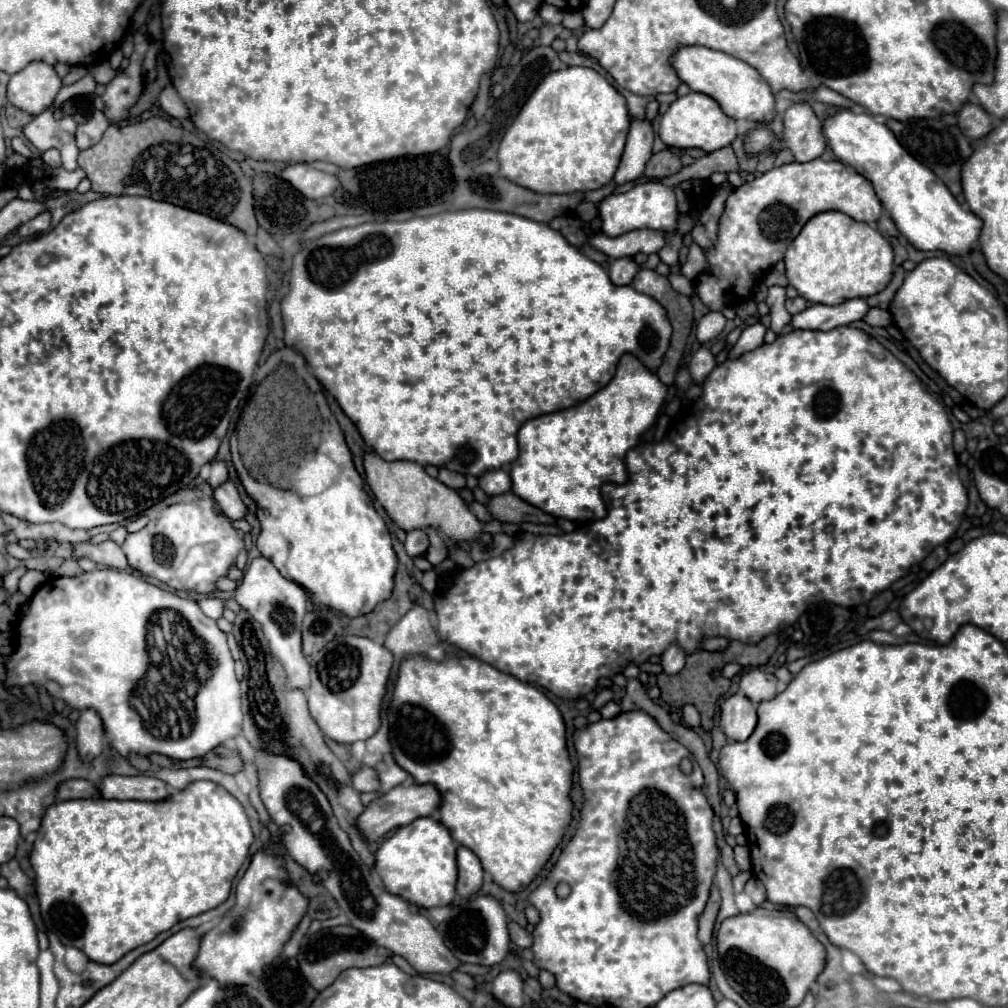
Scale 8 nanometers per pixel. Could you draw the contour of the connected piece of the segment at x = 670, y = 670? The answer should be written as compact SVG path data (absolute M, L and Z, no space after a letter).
M670 646L662 654L662 670L670 676L678 674L684 668L684 660L686 660L686 654L682 652L682 648L680 646Z

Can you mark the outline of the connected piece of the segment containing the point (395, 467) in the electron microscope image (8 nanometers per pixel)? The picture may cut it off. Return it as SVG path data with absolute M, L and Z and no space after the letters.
M368 452L368 454L364 454L364 470L366 470L368 486L374 492L376 500L384 506L388 516L402 530L410 532L412 528L436 526L448 538L452 538L456 542L474 540L474 538L478 538L484 544L490 542L488 534L480 534L478 536L478 532L482 532L482 526L476 520L476 516L466 508L466 504L456 494L456 490L452 490L446 484L442 484L440 480L428 476L420 464L408 462L408 460L386 462L376 452Z

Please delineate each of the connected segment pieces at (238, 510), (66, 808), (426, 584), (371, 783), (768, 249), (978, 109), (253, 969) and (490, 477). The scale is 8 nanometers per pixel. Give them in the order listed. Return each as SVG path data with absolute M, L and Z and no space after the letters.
M226 480L226 482L220 484L218 488L214 488L212 496L214 496L214 500L218 502L220 510L222 510L230 520L242 520L242 518L246 518L248 508L246 508L246 504L242 502L242 498L240 498L234 482Z
M196 782L188 788L174 792L170 798L160 802L138 802L138 800L104 800L104 798L92 798L92 800L64 800L48 806L48 812L42 818L42 826L38 830L38 840L34 842L30 864L36 872L36 892L40 900L40 914L44 920L44 926L54 932L62 942L80 948L92 962L98 964L114 964L124 956L126 952L150 942L160 932L170 930L180 920L198 916L202 912L208 912L216 906L220 906L232 890L232 882L240 866L244 864L250 844L254 842L254 834L248 822L248 816L242 808L242 804L224 788L212 782Z
M428 570L428 572L422 572L422 588L426 592L436 592L438 590L438 574L434 570Z
M360 766L358 770L352 772L352 784L358 792L374 792L380 786L376 772L368 766Z
M822 158L772 168L732 190L718 220L716 244L704 250L708 270L696 278L694 290L702 304L710 310L722 310L724 306L752 300L756 282L784 258L786 248L802 226L824 210L840 210L858 222L874 224L880 218L882 204L864 176L838 160L826 162Z
M966 104L958 112L958 128L970 140L980 140L980 138L984 138L994 128L994 124L992 124L990 114L984 112L982 106L978 106L978 104Z
M266 850L252 856L250 868L236 886L236 906L200 940L198 956L192 962L200 978L214 978L220 980L220 984L252 984L262 976L264 968L280 956L308 906L308 898L288 880L290 876L282 856L272 856Z
M488 470L484 472L480 478L478 478L478 484L482 490L486 490L488 496L498 496L498 494L504 494L510 490L512 482L510 482L510 476L506 470Z

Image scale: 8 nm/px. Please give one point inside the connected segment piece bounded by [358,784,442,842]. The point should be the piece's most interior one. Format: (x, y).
(401, 805)

